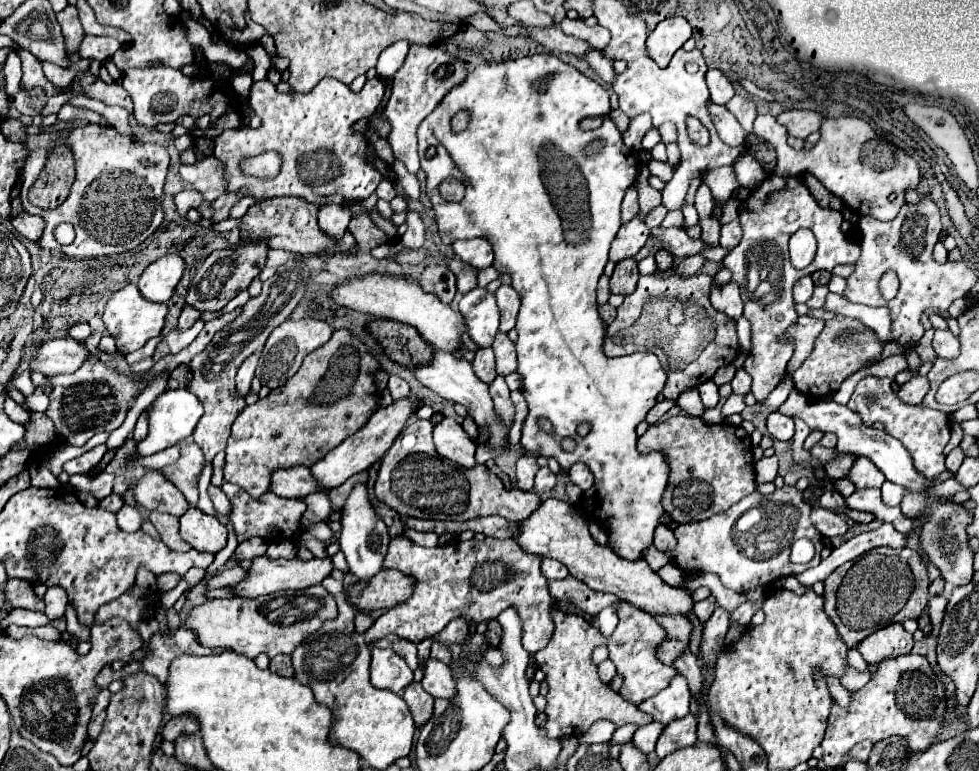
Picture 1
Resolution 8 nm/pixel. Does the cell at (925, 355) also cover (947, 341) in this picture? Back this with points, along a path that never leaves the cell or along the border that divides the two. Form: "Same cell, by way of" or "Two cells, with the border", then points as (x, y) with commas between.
Two cells, with the border (935, 330), (935, 337), (933, 338), (933, 348), (937, 353), (937, 357)

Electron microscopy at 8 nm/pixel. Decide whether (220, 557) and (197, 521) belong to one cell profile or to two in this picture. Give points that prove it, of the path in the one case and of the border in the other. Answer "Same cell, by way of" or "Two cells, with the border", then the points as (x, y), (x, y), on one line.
Two cells, with the border (215, 555), (217, 554), (217, 552), (219, 552), (219, 550), (225, 548), (228, 542), (228, 526), (220, 521), (220, 517)

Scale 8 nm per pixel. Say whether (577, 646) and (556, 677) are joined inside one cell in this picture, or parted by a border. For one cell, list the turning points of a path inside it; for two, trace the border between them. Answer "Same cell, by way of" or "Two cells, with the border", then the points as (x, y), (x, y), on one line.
Same cell, by way of (563, 663)

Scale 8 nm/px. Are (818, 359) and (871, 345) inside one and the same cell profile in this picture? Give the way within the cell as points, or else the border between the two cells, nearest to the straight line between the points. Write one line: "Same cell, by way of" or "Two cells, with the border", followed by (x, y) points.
Same cell, by way of (845, 348)

